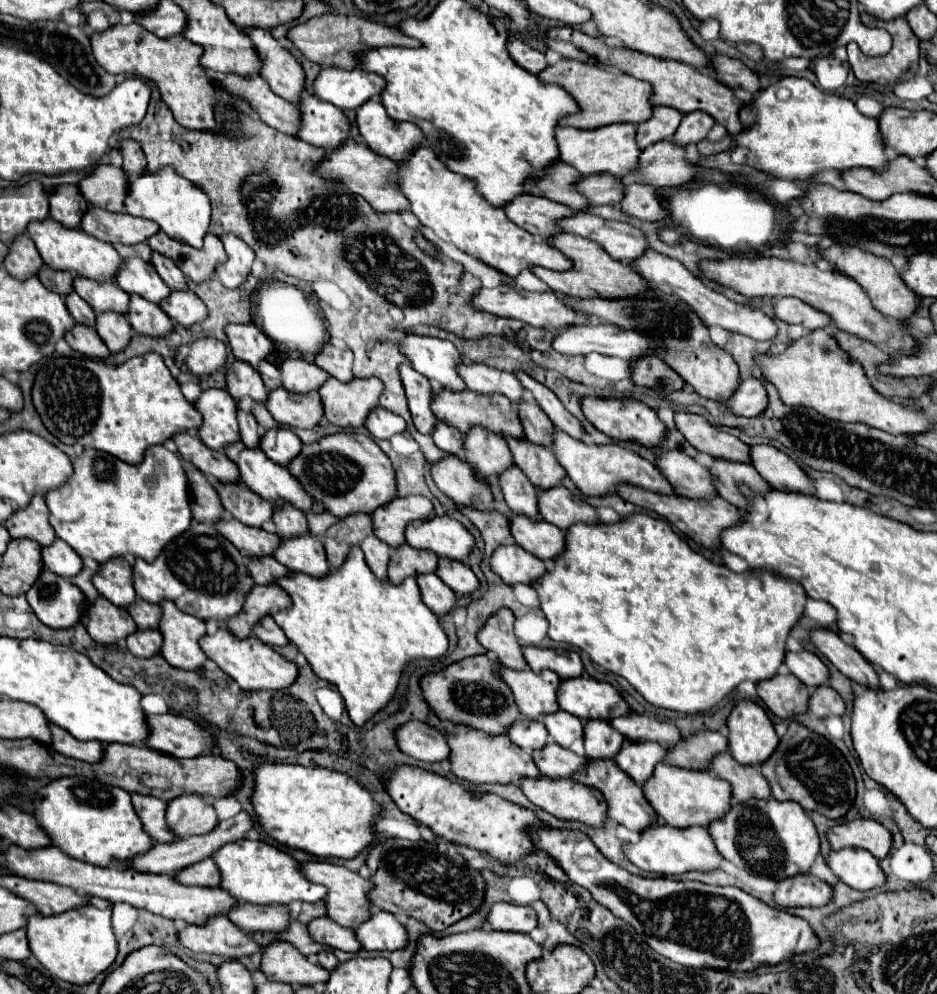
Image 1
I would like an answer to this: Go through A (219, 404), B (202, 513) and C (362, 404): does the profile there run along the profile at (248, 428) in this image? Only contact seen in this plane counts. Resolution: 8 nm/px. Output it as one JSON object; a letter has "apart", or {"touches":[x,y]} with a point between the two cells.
{"A":{"touches":[237,423]},"B":"apart","C":"apart"}

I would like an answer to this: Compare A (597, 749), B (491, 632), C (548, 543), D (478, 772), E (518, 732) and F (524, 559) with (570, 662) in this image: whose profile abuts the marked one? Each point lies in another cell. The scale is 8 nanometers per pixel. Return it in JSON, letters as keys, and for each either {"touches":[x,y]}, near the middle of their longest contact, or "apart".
{"A":"apart","B":{"touches":[523,657]},"C":"apart","D":"apart","E":"apart","F":"apart"}

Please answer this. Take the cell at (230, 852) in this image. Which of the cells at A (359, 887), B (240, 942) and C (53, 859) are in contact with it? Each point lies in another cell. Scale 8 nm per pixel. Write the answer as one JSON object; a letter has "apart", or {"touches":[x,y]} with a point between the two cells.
{"A":{"touches":[314,882]},"B":"apart","C":{"touches":[230,893]}}

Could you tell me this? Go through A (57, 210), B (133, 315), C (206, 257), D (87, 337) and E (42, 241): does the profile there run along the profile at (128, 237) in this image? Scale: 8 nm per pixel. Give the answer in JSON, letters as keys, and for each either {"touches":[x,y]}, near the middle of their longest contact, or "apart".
{"A":{"touches":[81,215]},"B":"apart","C":{"touches":[152,236]},"D":"apart","E":{"touches":[95,236]}}

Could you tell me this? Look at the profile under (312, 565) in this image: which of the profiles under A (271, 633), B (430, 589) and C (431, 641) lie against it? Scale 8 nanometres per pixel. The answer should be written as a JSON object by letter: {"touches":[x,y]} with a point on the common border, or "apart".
{"A":"apart","B":"apart","C":{"touches":[310,575]}}

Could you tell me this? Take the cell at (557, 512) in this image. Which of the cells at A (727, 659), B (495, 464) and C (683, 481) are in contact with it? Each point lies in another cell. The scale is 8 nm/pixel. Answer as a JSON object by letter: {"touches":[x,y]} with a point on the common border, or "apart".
{"A":{"touches":[581,522]},"B":"apart","C":"apart"}

